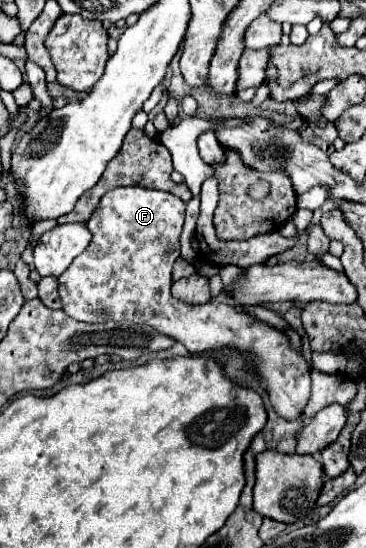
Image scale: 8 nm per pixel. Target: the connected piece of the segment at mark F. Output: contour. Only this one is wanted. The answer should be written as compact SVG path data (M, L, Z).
M119 187L103 195L95 213L85 223L93 235L87 251L59 277L63 311L69 317L87 323L145 323L183 343L189 351L235 347L243 353L251 353L277 415L287 421L299 419L309 401L311 369L305 363L303 353L293 351L281 331L275 331L225 303L209 301L205 305L189 305L171 295L171 269L179 257L183 219L185 203L167 191Z

